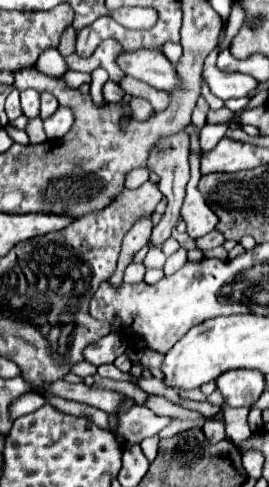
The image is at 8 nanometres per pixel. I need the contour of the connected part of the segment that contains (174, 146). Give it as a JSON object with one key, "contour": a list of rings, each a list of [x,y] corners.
{"contour":[[[179,132],[175,136],[159,140],[149,156],[149,170],[153,170],[159,176],[159,188],[163,192],[163,196],[167,198],[167,210],[151,234],[151,242],[161,246],[171,236],[171,230],[177,226],[177,222],[181,218],[179,212],[181,212],[181,206],[185,200],[185,186],[189,182],[189,136],[185,132]]]}

